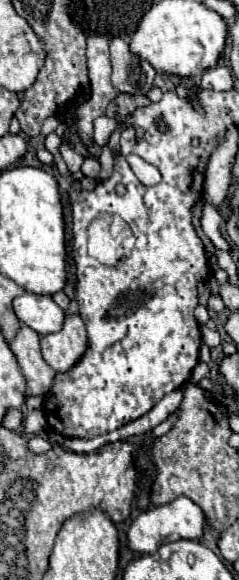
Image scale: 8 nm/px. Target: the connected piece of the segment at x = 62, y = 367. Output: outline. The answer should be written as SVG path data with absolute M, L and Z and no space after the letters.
M81 316L65 318L63 330L47 334L41 340L45 362L57 372L69 372L87 350L87 332Z

